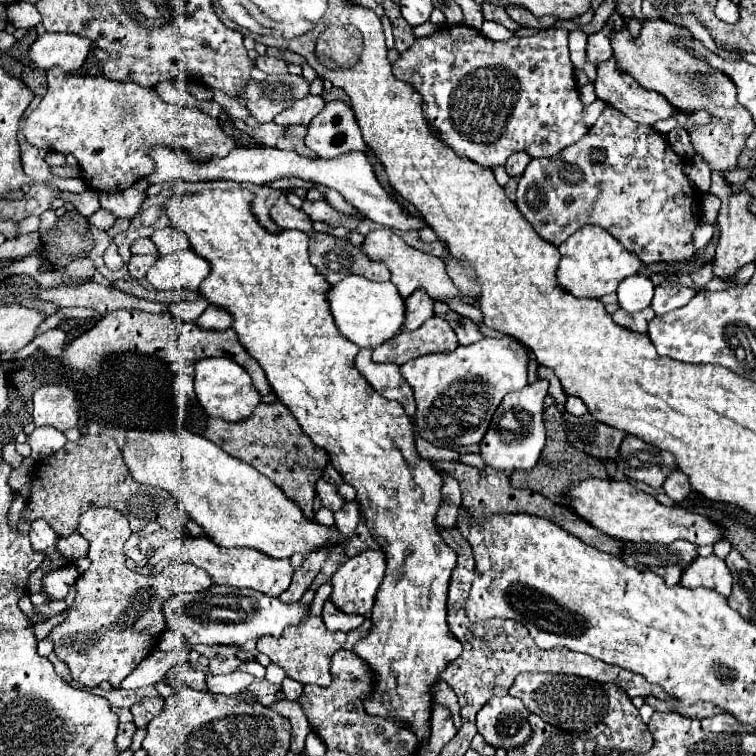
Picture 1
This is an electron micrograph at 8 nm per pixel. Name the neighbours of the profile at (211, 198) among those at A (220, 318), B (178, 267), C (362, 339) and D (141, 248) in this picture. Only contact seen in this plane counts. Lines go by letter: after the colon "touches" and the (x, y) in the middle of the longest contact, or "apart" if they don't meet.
A: touches (224, 310)
B: touches (206, 262)
C: touches (334, 321)
D: apart

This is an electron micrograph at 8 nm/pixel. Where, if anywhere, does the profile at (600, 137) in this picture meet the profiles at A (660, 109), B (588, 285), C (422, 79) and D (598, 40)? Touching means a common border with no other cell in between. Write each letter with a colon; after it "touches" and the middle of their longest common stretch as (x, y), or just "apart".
A: touches (628, 116)
B: touches (610, 234)
C: touches (562, 149)
D: apart

